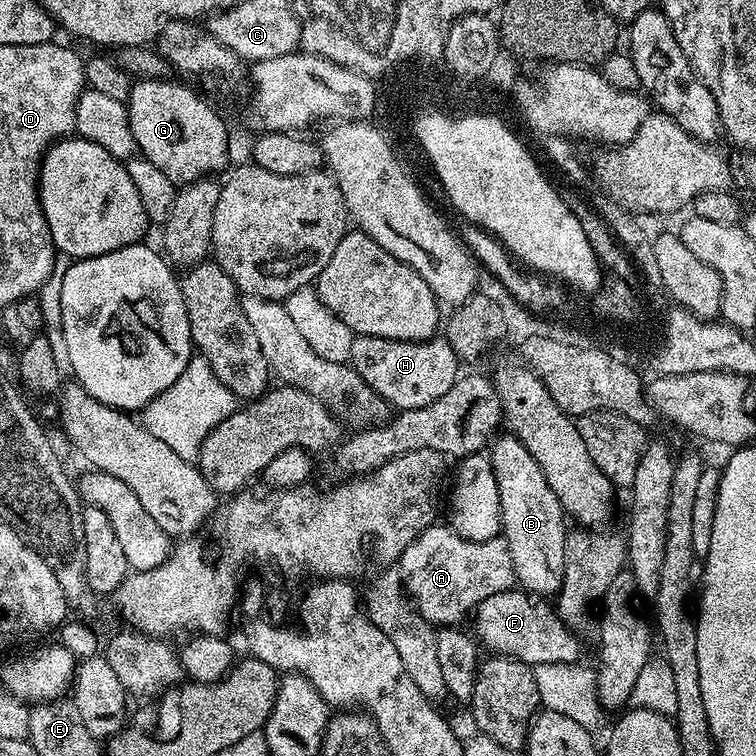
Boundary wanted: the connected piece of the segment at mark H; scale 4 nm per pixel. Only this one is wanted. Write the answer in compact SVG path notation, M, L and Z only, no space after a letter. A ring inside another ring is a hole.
M353 335L350 346L350 367L396 410L418 410L438 402L462 372L462 361L456 357L450 342L443 338L431 340L391 340L377 336Z

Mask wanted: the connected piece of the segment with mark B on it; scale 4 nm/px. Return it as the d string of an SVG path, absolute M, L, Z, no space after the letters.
M511 434L497 435L490 444L490 459L494 478L496 479L496 495L500 497L500 526L502 538L510 550L510 562L514 566L516 584L523 591L537 598L552 598L559 593L564 577L564 555L566 554L566 513L564 507L558 502L554 490L546 482L546 474L534 462L530 450L517 436Z

